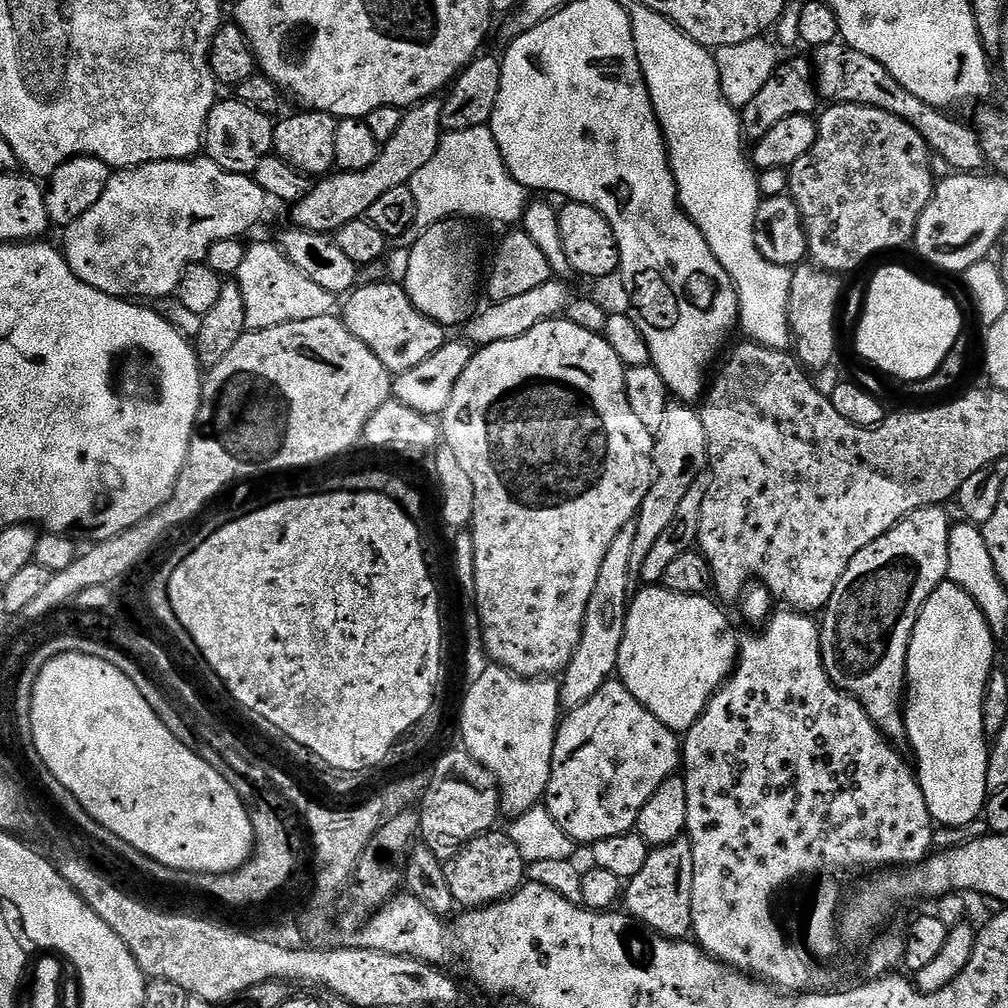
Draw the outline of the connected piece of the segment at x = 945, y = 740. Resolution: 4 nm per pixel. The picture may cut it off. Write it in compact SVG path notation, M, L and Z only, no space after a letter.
M951 582L939 584L934 590L934 594L930 594L930 598L922 606L918 622L912 631L910 638L910 646L908 647L908 678L906 681L906 703L903 705L904 710L904 730L906 733L907 743L912 743L912 752L916 755L914 759L914 771L920 781L920 789L926 798L926 806L930 810L933 821L937 825L940 824L944 828L964 828L967 824L972 824L975 820L981 819L984 811L984 805L990 795L987 788L987 768L990 744L983 732L983 704L984 696L987 694L988 679L994 669L992 659L996 656L996 644L992 641L994 629L988 622L988 618L982 614L982 610L974 602L974 598L970 598L970 594L966 594L966 590L962 590L959 586Z

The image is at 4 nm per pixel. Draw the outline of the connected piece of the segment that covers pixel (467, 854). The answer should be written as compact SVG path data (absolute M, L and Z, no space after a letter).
M504 830L475 836L444 865L446 882L450 882L450 894L454 894L457 905L464 910L486 908L511 896L525 883L524 871L526 865L522 854L518 854L518 846L514 846Z

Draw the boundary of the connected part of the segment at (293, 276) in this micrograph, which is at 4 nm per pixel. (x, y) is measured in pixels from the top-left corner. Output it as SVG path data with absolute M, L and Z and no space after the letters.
M258 242L247 247L244 260L234 275L235 283L242 290L246 324L249 331L264 329L269 324L286 321L305 321L331 315L337 307L337 297L311 282L288 258L279 245Z

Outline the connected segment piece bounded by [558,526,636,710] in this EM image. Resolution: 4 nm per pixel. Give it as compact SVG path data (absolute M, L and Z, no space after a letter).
M635 527L623 528L614 542L610 542L610 550L606 550L602 566L598 566L598 583L594 586L594 594L590 594L590 606L586 606L578 650L574 650L574 658L570 658L558 680L561 709L571 710L582 706L582 702L590 702L590 698L594 698L594 694L598 694L598 690L602 690L602 686L617 675L618 650L622 650L630 603L628 586L634 580L634 574L630 570L630 557L634 550L635 533Z

